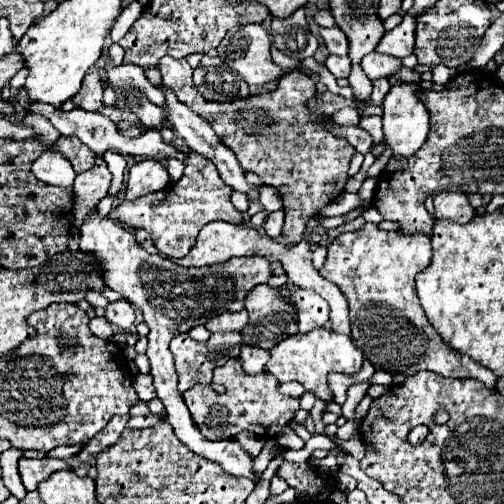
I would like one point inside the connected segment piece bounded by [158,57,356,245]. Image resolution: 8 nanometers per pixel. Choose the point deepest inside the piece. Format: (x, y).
(273, 135)

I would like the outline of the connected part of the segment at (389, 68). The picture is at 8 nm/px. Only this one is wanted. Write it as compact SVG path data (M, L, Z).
M376 51L368 53L362 59L362 69L366 71L366 75L374 81L374 79L382 79L382 77L392 77L396 71L400 71L402 67L402 59L390 57L390 55L380 55Z

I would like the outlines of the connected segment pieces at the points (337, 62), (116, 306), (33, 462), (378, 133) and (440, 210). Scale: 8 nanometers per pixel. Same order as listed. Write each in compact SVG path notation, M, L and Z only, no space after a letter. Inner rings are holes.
M330 55L324 65L326 65L326 69L328 69L334 77L348 77L348 75L350 75L350 57Z
M116 301L106 307L106 319L122 331L128 331L134 323L134 309L128 301Z
M26 457L18 461L18 469L26 491L34 491L40 481L48 479L56 471L74 471L72 465L64 459L26 459Z
M379 116L364 117L359 126L366 130L373 138L374 146L383 140L382 118Z
M438 193L434 197L434 219L466 223L474 217L474 209L464 193Z

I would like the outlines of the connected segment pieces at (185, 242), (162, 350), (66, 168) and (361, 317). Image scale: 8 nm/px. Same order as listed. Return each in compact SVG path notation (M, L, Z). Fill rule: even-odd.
M188 153L184 175L178 183L168 185L168 189L160 193L152 193L148 197L142 197L136 201L122 201L116 207L116 217L124 221L130 227L142 227L150 231L154 245L158 251L166 257L186 257L188 251L196 243L198 231L216 219L224 221L244 221L244 215L236 211L236 207L230 203L232 189L224 185L220 175L216 173L216 167L210 161L204 161L204 157L196 157L196 153Z
M92 209L80 227L80 249L96 253L96 257L102 261L104 281L108 281L108 287L112 291L118 291L130 303L138 305L140 311L144 313L144 321L150 327L146 355L150 359L154 387L158 399L166 407L166 419L174 427L176 437L196 455L216 461L226 473L234 477L248 477L250 481L260 483L260 475L256 475L252 469L252 457L238 445L238 441L234 439L210 441L200 433L200 429L196 429L198 425L194 423L182 399L182 393L176 387L176 371L168 345L172 337L176 337L178 333L188 333L196 325L204 325L216 313L242 311L248 291L260 283L270 281L272 277L270 261L254 257L254 263L226 261L208 267L180 267L174 261L164 259L160 255L148 255L142 247L136 245L128 229L120 227L110 217L100 217L98 209ZM142 271L144 271L144 281L142 281Z
M44 149L40 153L40 157L32 163L32 173L50 185L58 185L64 189L72 189L74 187L74 169L72 163L56 149Z
M364 223L362 229L340 233L328 245L328 257L320 275L336 283L346 295L352 341L376 369L392 375L414 375L426 369L452 379L478 379L488 385L488 389L496 389L498 377L468 355L452 351L420 309L414 277L428 267L430 259L432 249L428 237L418 233L404 237L396 231L380 231L376 223Z

